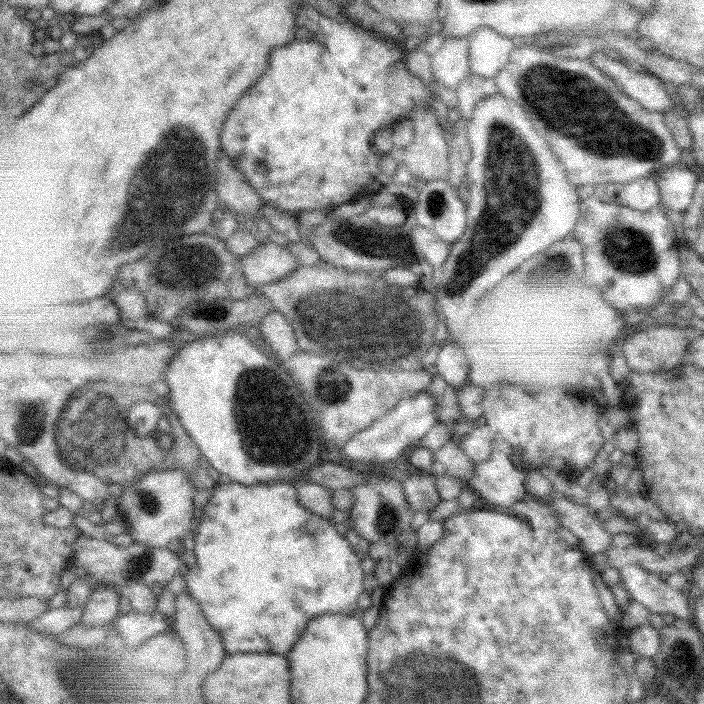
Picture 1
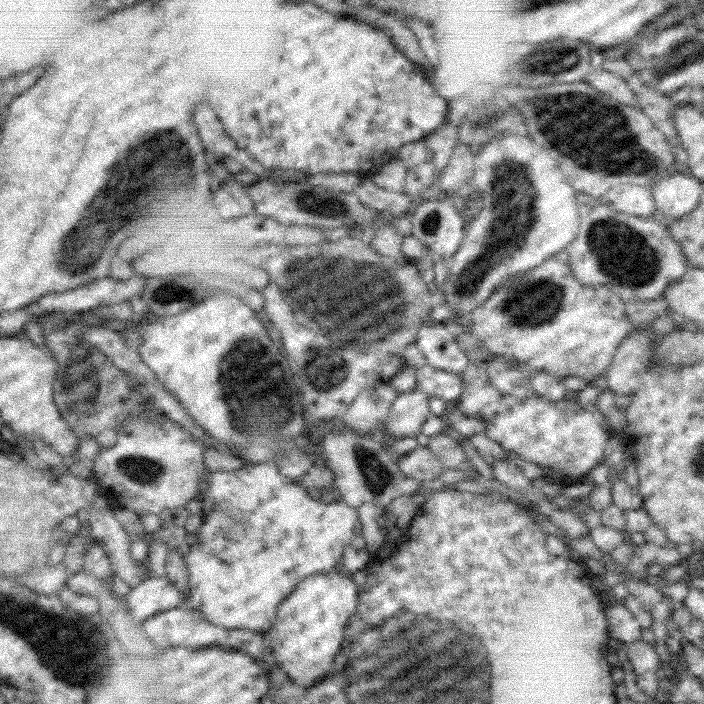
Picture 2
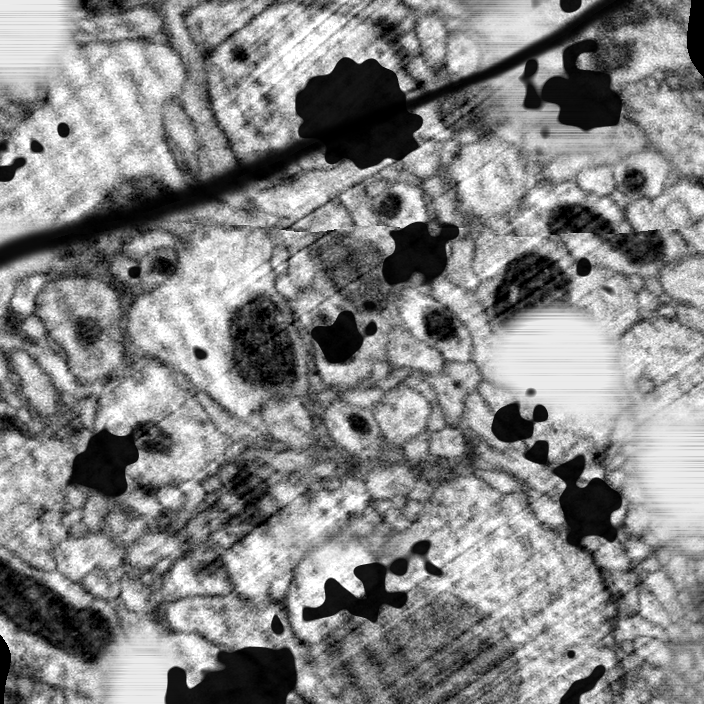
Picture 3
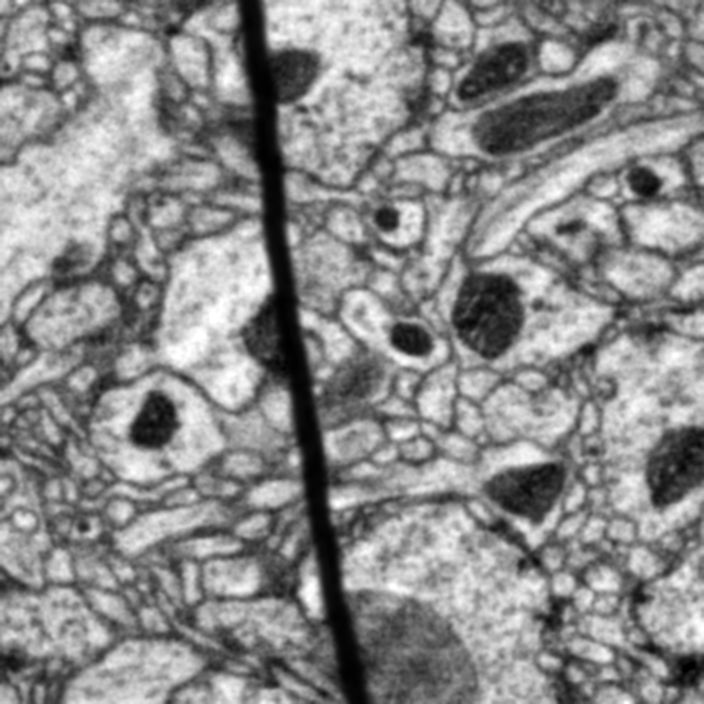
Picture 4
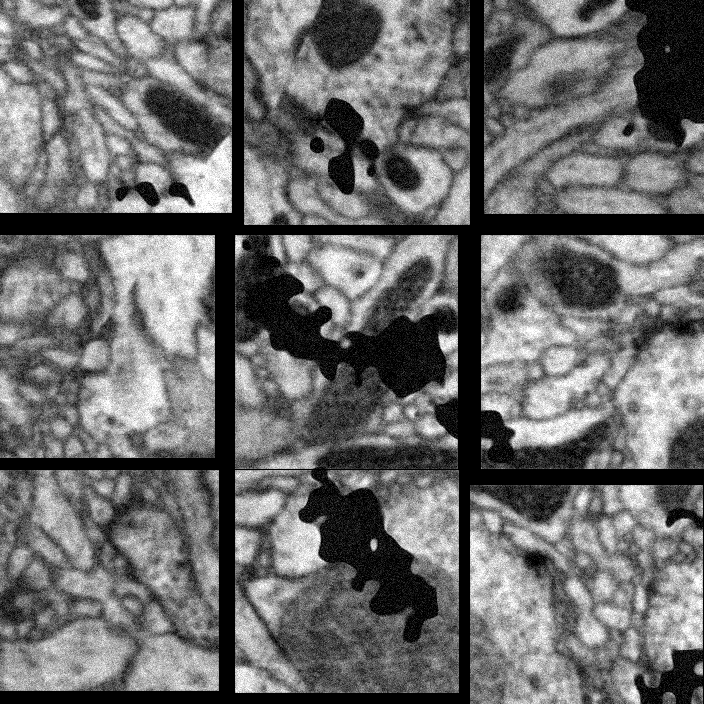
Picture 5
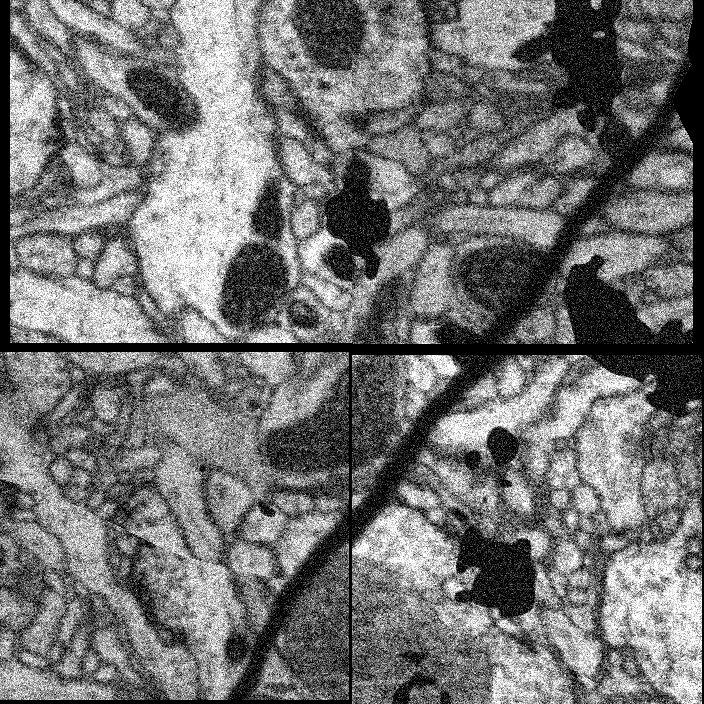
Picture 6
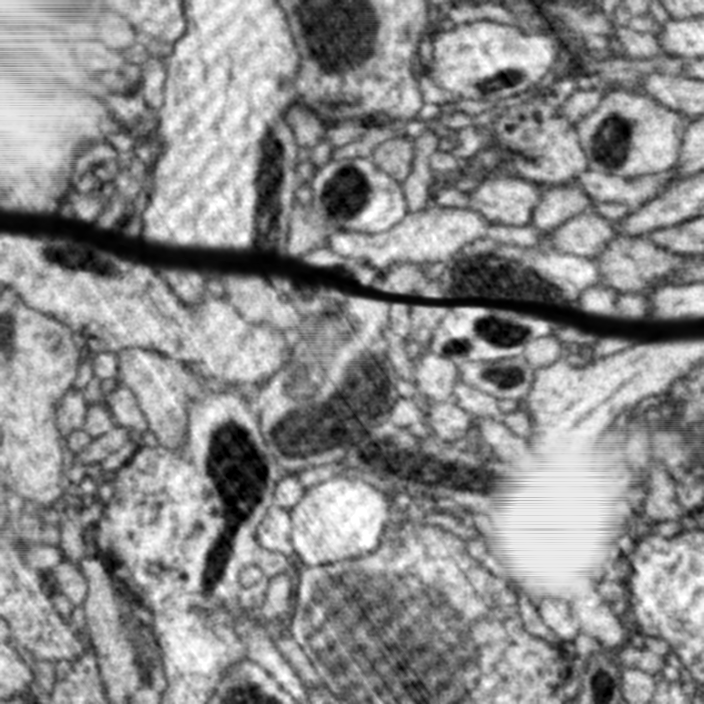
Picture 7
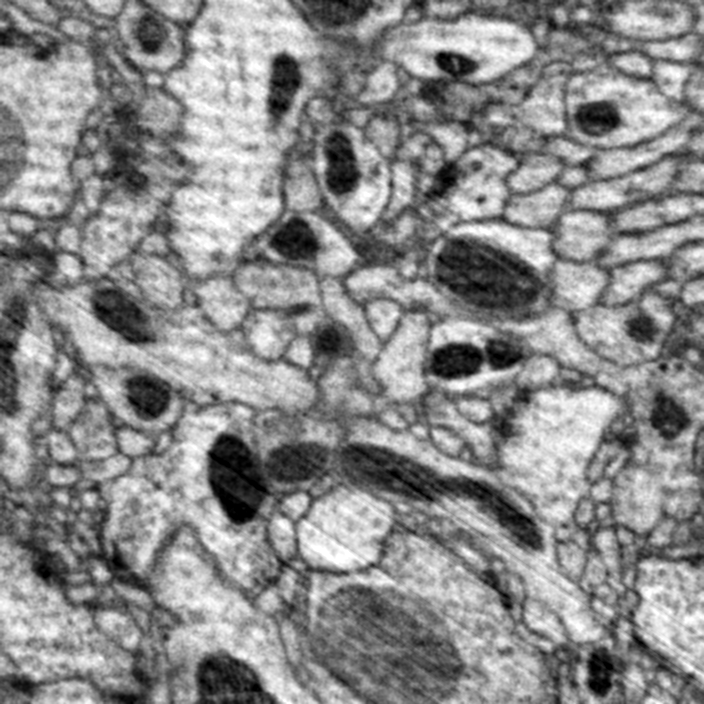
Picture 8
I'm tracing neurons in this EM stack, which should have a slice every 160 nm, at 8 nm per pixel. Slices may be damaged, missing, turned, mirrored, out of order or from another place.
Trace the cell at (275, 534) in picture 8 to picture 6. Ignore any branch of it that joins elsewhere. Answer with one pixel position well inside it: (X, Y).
(254, 564)

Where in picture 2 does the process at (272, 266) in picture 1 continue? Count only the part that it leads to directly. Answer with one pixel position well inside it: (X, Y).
(255, 230)

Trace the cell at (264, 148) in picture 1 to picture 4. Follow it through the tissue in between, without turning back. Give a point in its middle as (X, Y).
(313, 71)

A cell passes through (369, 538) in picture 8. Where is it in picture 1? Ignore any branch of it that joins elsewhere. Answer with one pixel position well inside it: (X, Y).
(330, 664)

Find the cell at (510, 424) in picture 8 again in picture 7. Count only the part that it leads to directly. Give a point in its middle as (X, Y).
(571, 409)

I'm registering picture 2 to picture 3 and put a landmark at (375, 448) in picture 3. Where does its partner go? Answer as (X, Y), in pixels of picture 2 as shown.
(360, 462)

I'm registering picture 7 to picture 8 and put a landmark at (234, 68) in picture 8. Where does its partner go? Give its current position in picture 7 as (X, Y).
(232, 85)

